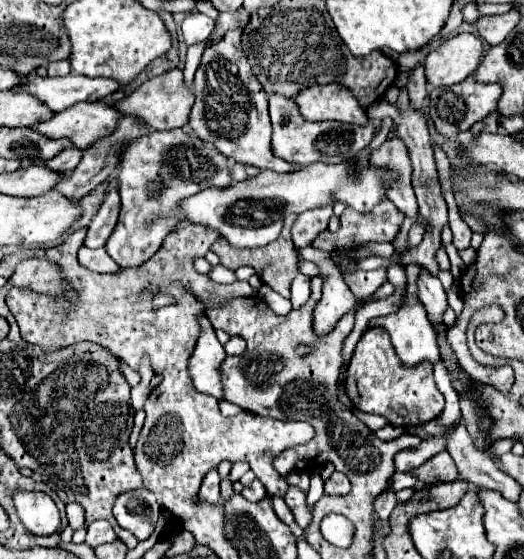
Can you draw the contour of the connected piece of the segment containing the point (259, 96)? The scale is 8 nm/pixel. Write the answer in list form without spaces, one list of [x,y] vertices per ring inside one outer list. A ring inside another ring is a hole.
[[[231,30],[219,44],[205,48],[193,82],[195,104],[189,116],[189,126],[203,142],[211,142],[223,156],[229,156],[239,164],[275,172],[297,170],[297,166],[287,164],[271,152],[267,94],[253,76],[245,52],[241,50],[241,32],[243,30]]]

